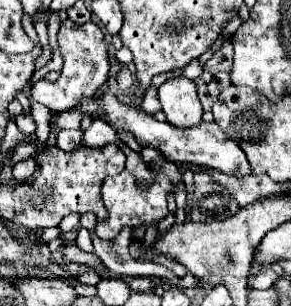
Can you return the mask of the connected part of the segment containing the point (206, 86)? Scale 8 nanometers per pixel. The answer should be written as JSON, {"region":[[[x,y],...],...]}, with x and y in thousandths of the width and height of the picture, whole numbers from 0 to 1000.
{"region":[[[763,147],[694,219],[694,245],[667,258],[674,297],[687,317],[687,337],[701,363],[722,363],[729,343],[742,337],[749,310],[797,278],[790,265],[790,232],[797,232],[797,154]]]}

